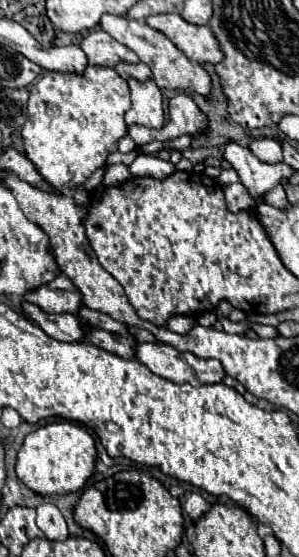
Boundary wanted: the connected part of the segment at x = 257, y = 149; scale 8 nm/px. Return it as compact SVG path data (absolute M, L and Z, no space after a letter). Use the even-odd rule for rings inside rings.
M257 139L251 143L251 151L257 159L265 161L265 163L279 163L283 161L281 155L281 145L275 139Z

